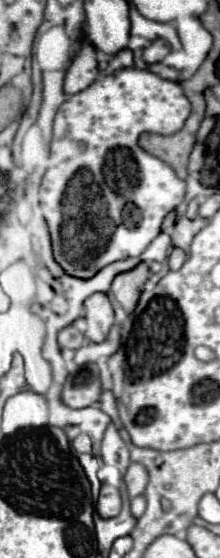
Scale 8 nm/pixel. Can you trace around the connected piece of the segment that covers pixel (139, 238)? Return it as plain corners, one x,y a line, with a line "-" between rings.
137,67
99,77
87,89
63,101
53,121
49,169
43,177
39,197
53,239
53,257
65,273
73,277
91,277
97,269
113,261
141,255
159,235
165,215
183,201
185,181
181,181
169,165
141,149
137,139
141,133
177,133
189,117
189,111
189,99
179,83

